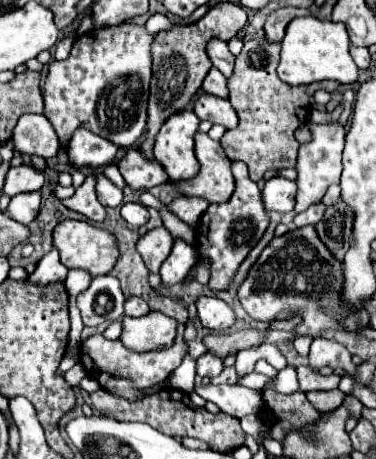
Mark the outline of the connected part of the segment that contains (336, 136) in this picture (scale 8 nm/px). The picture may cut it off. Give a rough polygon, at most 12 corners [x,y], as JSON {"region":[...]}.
{"region":[[310,124],[298,152],[296,212],[340,182],[344,128]]}

